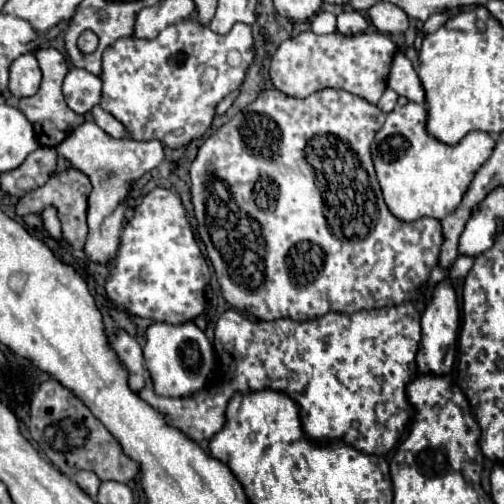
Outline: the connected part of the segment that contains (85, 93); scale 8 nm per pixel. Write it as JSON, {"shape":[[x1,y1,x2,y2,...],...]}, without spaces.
{"shape":[[71,68,63,82,63,96,67,106,75,114,89,114,93,106,101,104,101,78,85,72,83,68]]}

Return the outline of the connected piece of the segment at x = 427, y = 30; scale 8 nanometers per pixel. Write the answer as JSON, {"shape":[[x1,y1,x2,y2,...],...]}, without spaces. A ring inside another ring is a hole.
{"shape":[[449,10,449,12,443,12,443,14,433,14,425,24,423,24,423,34,431,34,431,32,435,32,449,16,451,16,453,12]]}

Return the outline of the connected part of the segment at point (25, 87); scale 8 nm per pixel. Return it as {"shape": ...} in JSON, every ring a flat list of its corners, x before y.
{"shape":[[33,54,19,56,9,68,9,90,15,98,35,96,41,84,41,70]]}

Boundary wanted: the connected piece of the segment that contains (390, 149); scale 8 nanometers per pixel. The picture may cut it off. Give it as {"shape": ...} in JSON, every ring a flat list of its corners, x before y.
{"shape":[[409,102,405,106,397,106,387,114,383,128,371,144,373,164,385,204,391,214,403,222,413,222,425,216,441,220,453,214,469,190,473,176,495,148,495,142,487,132,471,132,457,146,441,144,427,134,425,120,427,110,423,104]]}

